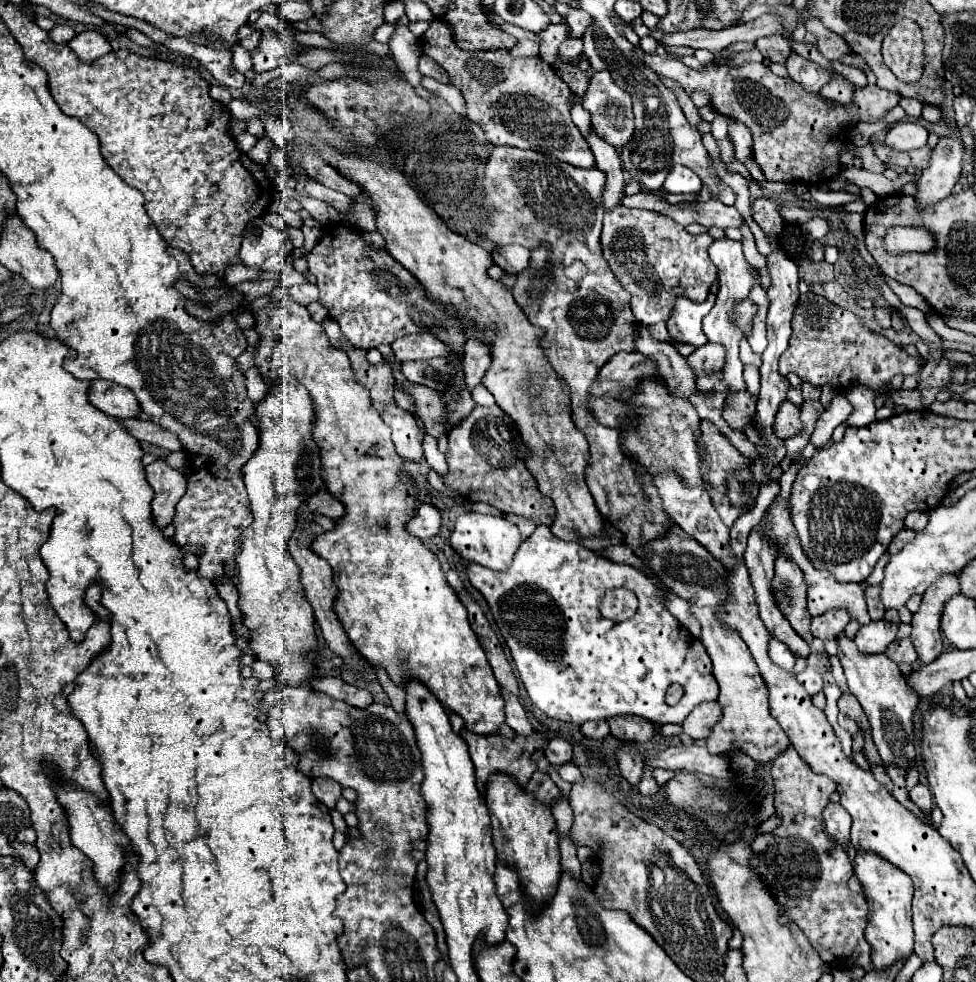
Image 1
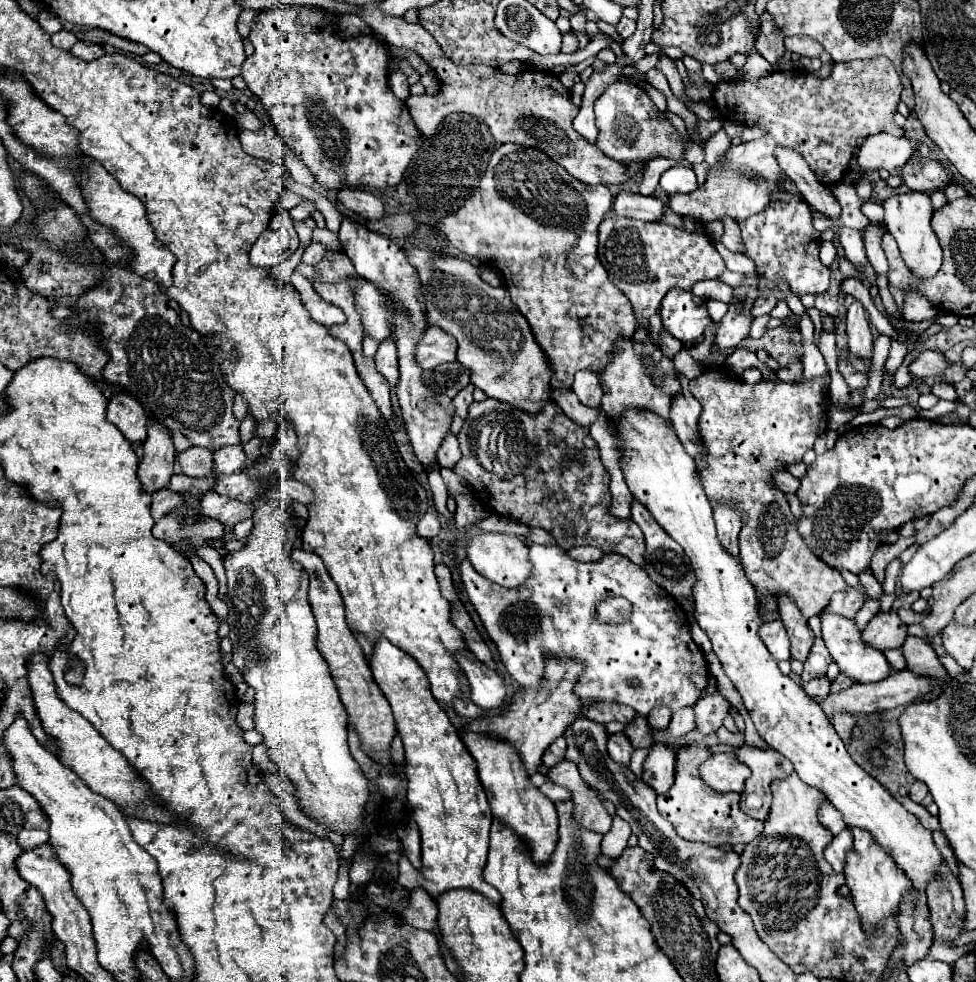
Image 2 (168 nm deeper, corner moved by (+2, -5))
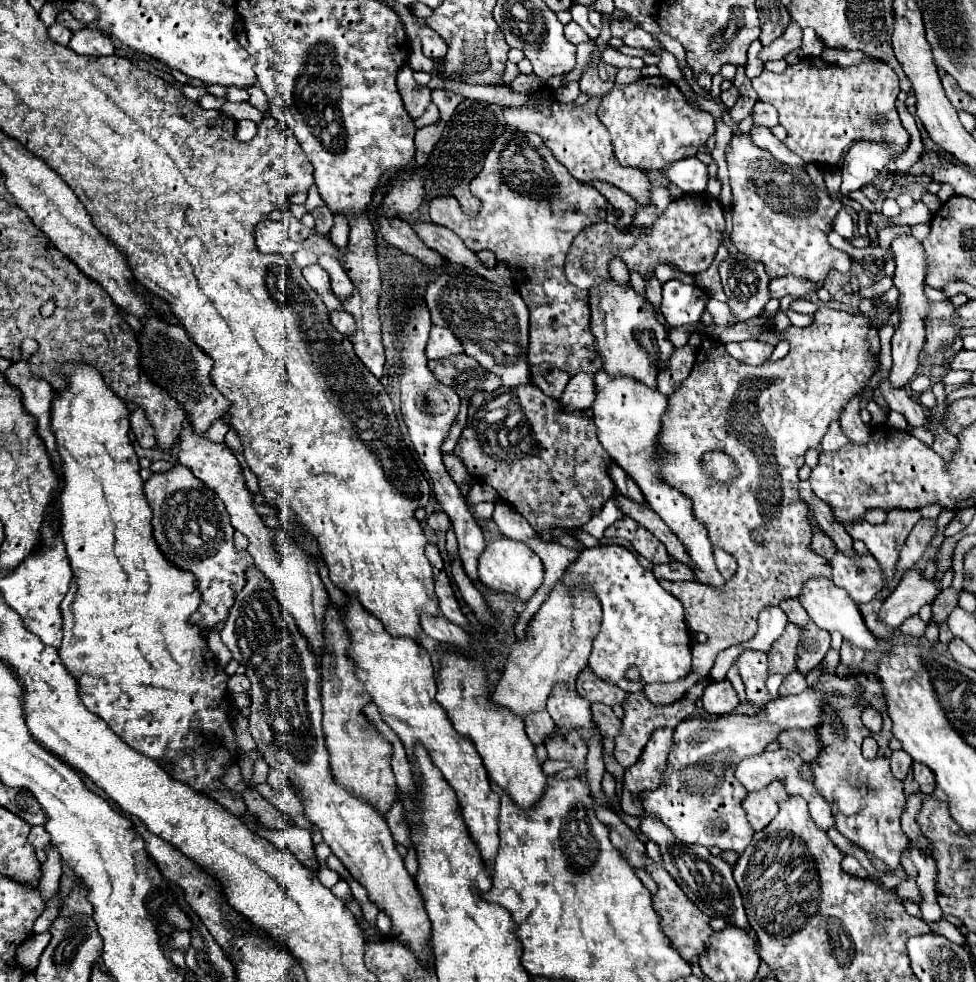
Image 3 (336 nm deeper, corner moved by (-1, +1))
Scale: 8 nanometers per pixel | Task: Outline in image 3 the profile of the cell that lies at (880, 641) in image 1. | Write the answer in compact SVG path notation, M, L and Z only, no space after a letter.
M920 568L908 570L900 586L884 600L878 618L890 628L898 628L906 618L918 614L924 604L932 604L940 592L940 586L940 580L924 578Z

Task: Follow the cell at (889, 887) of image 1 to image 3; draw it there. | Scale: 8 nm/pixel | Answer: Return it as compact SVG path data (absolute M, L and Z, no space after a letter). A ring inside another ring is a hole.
M824 672L812 688L836 696L834 704L826 708L826 716L822 716L822 724L818 724L816 728L816 734L822 744L822 750L810 762L816 790L832 804L832 814L836 818L838 832L842 832L852 844L874 854L876 858L886 862L892 870L896 870L900 866L902 850L908 846L908 838L900 826L900 814L904 810L906 796L902 792L902 782L896 780L890 772L892 750L888 748L888 742L892 740L892 720L888 718L886 712L882 686L874 672L864 672L848 678L840 678L836 674ZM856 684L866 686L864 696L858 696L858 692L854 690ZM862 702L866 702L868 706L876 708L882 714L884 726L878 734L872 734L862 724L860 720L860 714L864 710ZM866 736L872 736L878 742L878 756L874 760L866 760L860 752L862 740Z

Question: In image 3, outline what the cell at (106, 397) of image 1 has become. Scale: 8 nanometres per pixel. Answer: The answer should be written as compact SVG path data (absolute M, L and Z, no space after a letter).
M142 408L134 410L134 414L130 416L130 424L132 430L136 434L136 440L142 448L156 448L156 438L154 438L154 428L150 426L150 422L146 420Z

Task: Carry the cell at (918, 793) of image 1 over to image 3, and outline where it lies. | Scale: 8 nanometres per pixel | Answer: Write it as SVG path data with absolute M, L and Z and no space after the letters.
M914 762L912 772L914 772L914 780L916 780L918 784L934 784L934 782L936 782L936 780L934 780L934 772L930 772L930 768L926 768L924 764Z

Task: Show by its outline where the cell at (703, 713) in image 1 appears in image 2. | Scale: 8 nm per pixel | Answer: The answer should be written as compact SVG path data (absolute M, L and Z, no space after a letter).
M717 692L705 694L705 698L701 698L695 704L693 712L695 712L697 730L707 736L723 726L723 720L729 714L729 702L725 702L725 698L721 698L721 694Z

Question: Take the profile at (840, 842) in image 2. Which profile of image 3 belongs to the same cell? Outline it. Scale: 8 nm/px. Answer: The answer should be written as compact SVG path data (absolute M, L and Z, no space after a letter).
M846 856L842 860L842 870L848 874L848 876L854 876L854 878L870 878L870 874L860 866L860 862L854 858L854 856Z

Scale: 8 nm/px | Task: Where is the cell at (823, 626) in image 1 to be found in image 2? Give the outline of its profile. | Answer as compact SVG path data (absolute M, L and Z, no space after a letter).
M847 588L845 592L835 592L829 606L827 606L827 610L831 614L839 614L839 616L845 616L845 618L855 618L855 614L859 612L859 608L865 602L863 592L865 592L863 588L861 590Z

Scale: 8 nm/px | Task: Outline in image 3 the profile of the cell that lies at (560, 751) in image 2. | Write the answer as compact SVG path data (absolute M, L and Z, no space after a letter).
M534 712L534 716L526 716L526 734L532 740L532 744L542 744L548 734L554 732L554 720L548 712Z

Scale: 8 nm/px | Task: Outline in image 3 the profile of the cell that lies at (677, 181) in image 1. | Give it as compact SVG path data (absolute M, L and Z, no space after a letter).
M684 158L684 160L674 162L668 168L666 176L672 184L682 188L682 192L686 194L704 192L706 182L708 182L708 166L702 164L698 158Z

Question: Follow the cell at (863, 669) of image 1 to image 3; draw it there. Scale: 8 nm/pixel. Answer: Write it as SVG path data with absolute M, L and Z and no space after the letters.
M810 578L806 580L804 588L802 588L802 596L798 596L802 608L808 612L810 620L820 626L820 628L826 628L828 632L834 632L838 630L850 644L854 646L860 646L864 650L874 650L878 644L876 644L876 638L872 636L872 632L866 628L864 620L862 620L862 614L858 610L858 606L850 600L850 596L846 596L846 592L842 592L842 588L838 588L830 578Z

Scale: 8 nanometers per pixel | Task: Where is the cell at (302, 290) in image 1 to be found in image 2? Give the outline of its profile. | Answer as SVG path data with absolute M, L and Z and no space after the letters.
M295 222L294 228L299 237L300 243L304 247L307 247L312 241L312 230L308 228L304 222Z

